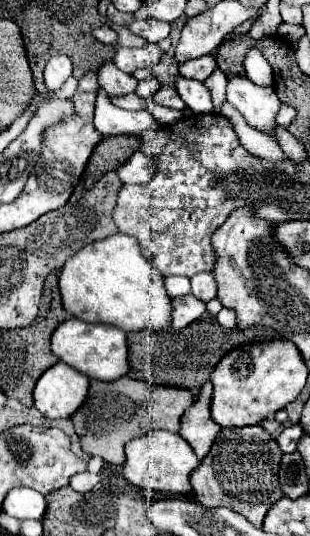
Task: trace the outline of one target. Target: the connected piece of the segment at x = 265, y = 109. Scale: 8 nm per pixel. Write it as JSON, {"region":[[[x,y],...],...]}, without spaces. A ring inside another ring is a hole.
{"region":[[[230,77],[228,101],[234,103],[250,127],[274,137],[280,101],[272,87],[258,87],[248,77]]]}

